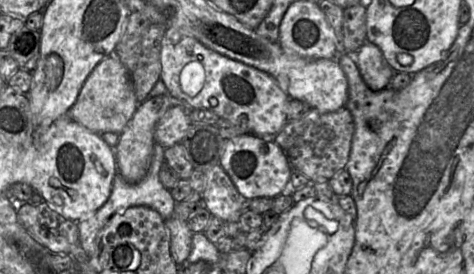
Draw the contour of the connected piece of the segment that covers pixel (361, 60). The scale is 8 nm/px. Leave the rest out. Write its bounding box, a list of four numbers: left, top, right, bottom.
[354,42,395,91]

